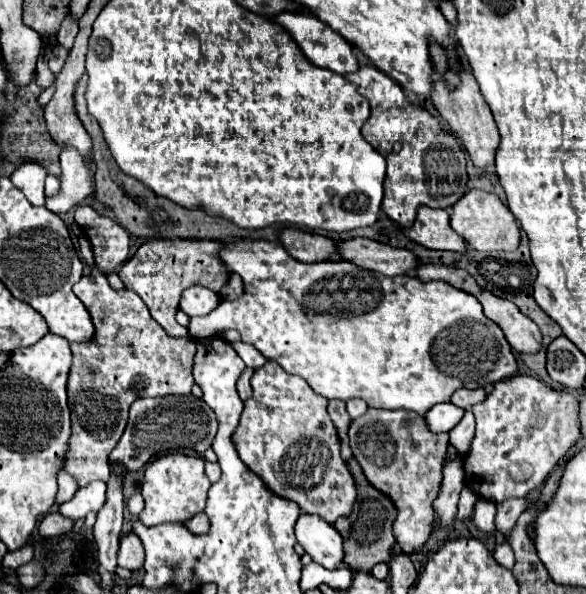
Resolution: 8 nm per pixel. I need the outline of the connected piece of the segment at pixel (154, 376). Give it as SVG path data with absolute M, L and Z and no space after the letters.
M96 267L74 285L74 293L84 303L84 307L92 317L94 339L90 343L70 343L72 367L68 375L68 405L72 411L72 437L70 437L70 451L66 455L64 469L80 483L80 487L84 487L94 479L100 479L100 481L108 479L108 455L124 433L128 407L134 399L172 395L172 393L174 395L190 393L190 387L194 385L192 365L194 365L196 339L190 335L184 335L184 337L168 335L162 329L162 325L158 325L150 317L148 307L134 291L112 289L106 281L106 275Z

